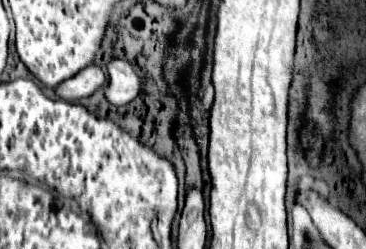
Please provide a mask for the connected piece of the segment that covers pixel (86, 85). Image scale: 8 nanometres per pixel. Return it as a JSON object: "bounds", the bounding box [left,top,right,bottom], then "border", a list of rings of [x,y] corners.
{"bounds":[56,65,108,99],"border":[[[90,65],[86,69],[82,69],[80,73],[76,73],[72,79],[62,81],[56,87],[56,93],[62,99],[82,99],[82,97],[90,97],[94,91],[98,91],[100,87],[104,87],[108,83],[108,75],[100,65]]]}

